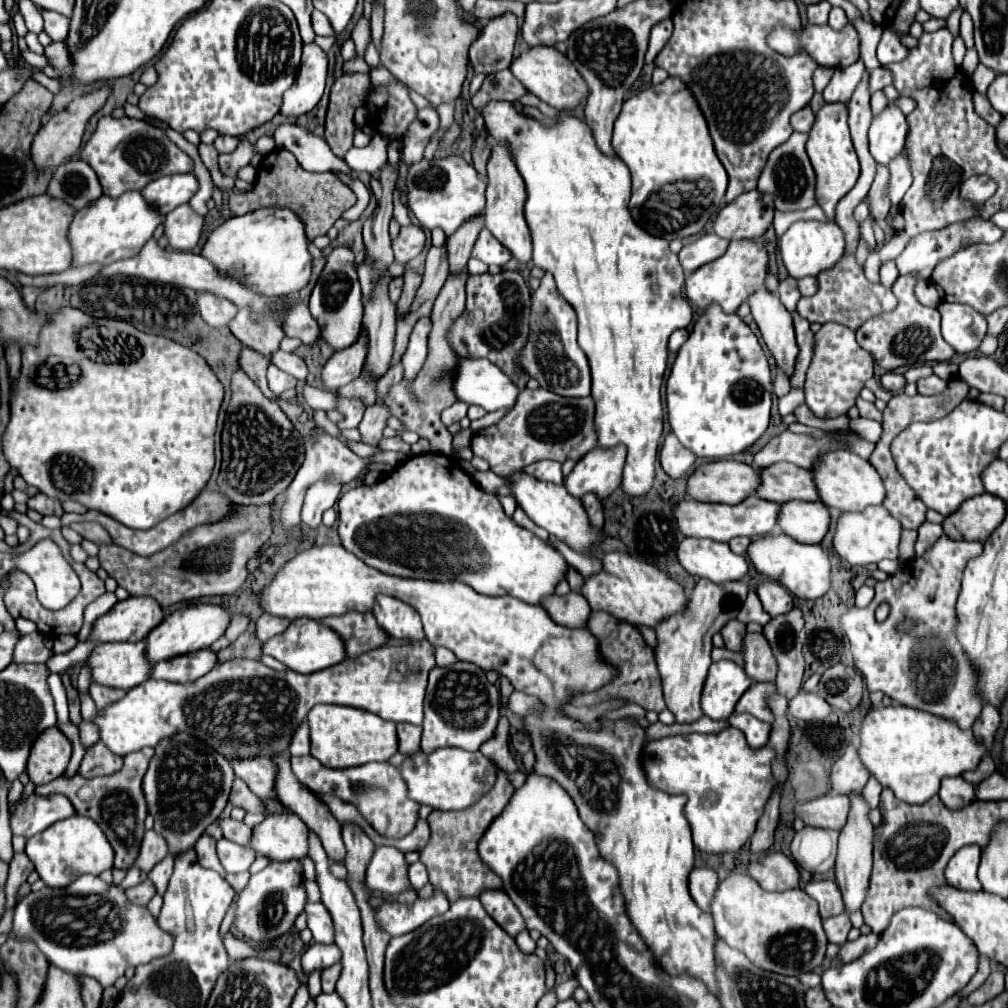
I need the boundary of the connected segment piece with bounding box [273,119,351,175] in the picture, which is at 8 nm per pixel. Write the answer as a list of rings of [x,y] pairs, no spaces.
[[[285,119],[283,123],[277,125],[273,137],[277,147],[291,151],[305,171],[315,171],[315,173],[337,171],[337,173],[351,175],[351,169],[347,167],[347,163],[331,153],[325,139],[319,135],[313,135],[305,125],[297,121],[291,123]]]

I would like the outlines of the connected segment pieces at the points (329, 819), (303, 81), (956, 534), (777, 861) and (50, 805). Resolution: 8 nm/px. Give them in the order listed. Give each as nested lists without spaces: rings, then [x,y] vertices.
[[[277,753],[271,757],[271,761],[277,765],[277,777],[275,777],[275,793],[279,797],[279,801],[289,807],[293,813],[297,813],[301,817],[301,821],[321,839],[327,855],[331,861],[341,861],[345,857],[345,845],[343,845],[343,839],[341,839],[341,823],[333,817],[333,813],[329,811],[329,807],[313,795],[313,791],[309,791],[291,771],[291,765],[289,765],[289,757],[287,753]]]
[[[315,43],[303,45],[297,79],[283,95],[281,115],[299,117],[309,113],[321,99],[327,81],[327,55]]]
[[[985,493],[977,495],[977,499],[967,499],[957,515],[945,519],[943,529],[945,535],[955,541],[965,539],[985,543],[985,539],[1003,523],[1005,515],[1005,501]]]
[[[763,853],[751,859],[747,873],[757,879],[765,891],[785,891],[799,883],[797,865],[783,853]]]
[[[27,795],[17,803],[13,815],[11,815],[11,831],[13,835],[21,835],[25,839],[31,839],[33,835],[45,831],[55,821],[67,819],[73,815],[73,805],[63,795]]]

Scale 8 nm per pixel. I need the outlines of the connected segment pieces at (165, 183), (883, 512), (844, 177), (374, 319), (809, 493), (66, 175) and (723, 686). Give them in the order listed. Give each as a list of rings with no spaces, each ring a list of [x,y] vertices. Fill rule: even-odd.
[[[173,173],[155,179],[149,183],[141,193],[149,203],[157,205],[163,215],[173,211],[173,207],[179,207],[187,203],[199,189],[199,181],[193,173]]]
[[[869,507],[869,511],[861,513],[843,513],[837,523],[833,547],[841,559],[849,565],[869,565],[879,563],[881,559],[899,559],[899,543],[901,543],[903,525],[897,517],[893,517],[885,507]]]
[[[845,103],[823,105],[815,115],[815,123],[809,131],[807,141],[807,155],[813,163],[813,169],[817,171],[817,205],[825,211],[829,219],[833,219],[833,211],[839,199],[851,191],[851,187],[857,183],[859,177],[859,161],[851,143],[847,119],[849,111]]]
[[[385,273],[385,283],[375,291],[373,301],[365,303],[363,325],[369,331],[369,355],[365,359],[367,369],[375,369],[377,375],[385,375],[389,369],[389,355],[393,355],[393,335],[395,335],[395,307],[387,297],[389,275]]]
[[[777,463],[773,467],[765,467],[761,471],[761,479],[761,491],[757,493],[761,499],[769,499],[775,503],[819,499],[815,477],[809,469],[801,469],[791,463]]]
[[[71,159],[69,163],[63,163],[59,171],[53,173],[47,193],[63,199],[77,211],[103,195],[95,171],[81,159]]]
[[[717,661],[711,663],[709,675],[705,679],[703,695],[701,695],[701,709],[711,719],[727,719],[739,697],[749,689],[753,679],[749,679],[733,661]]]

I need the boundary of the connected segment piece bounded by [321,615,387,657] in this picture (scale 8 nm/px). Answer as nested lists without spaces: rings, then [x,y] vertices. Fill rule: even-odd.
[[[343,615],[343,617],[327,617],[321,619],[323,625],[341,635],[345,643],[345,653],[349,657],[357,657],[369,649],[377,649],[383,645],[385,633],[377,627],[373,615]]]

